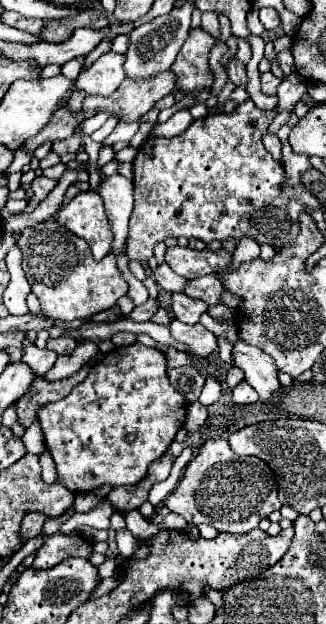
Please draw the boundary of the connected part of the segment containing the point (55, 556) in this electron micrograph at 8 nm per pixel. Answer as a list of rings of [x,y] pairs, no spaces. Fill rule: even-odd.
[[[76,531],[68,533],[68,535],[62,535],[62,533],[44,535],[44,543],[36,551],[36,559],[34,559],[32,567],[34,569],[50,569],[68,557],[88,559],[90,555],[92,555],[92,543],[82,539]]]

